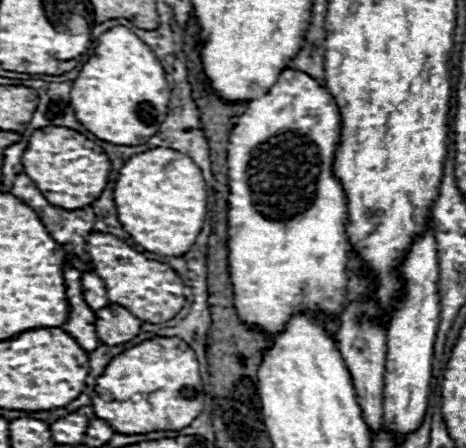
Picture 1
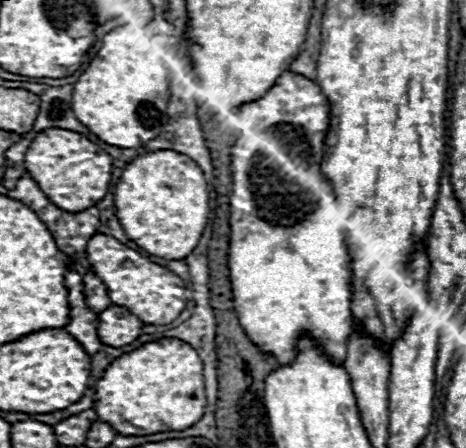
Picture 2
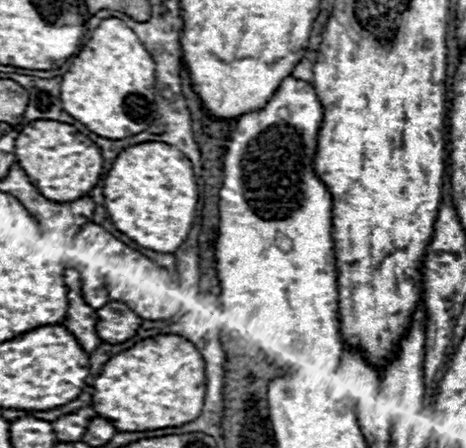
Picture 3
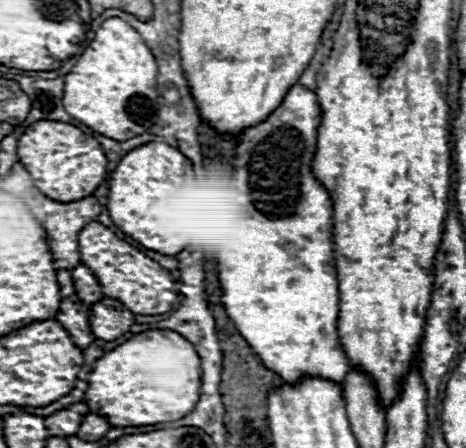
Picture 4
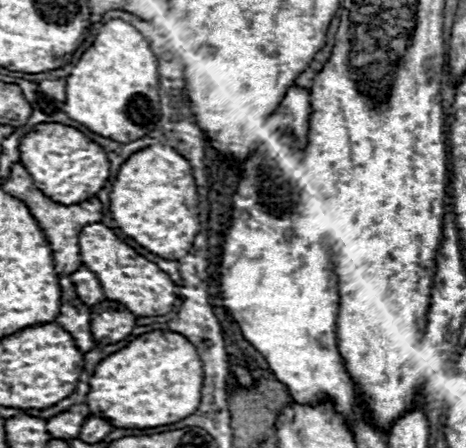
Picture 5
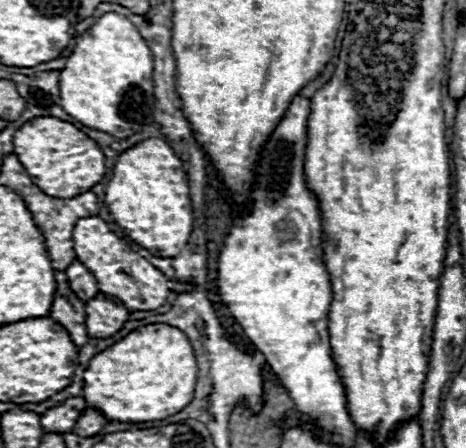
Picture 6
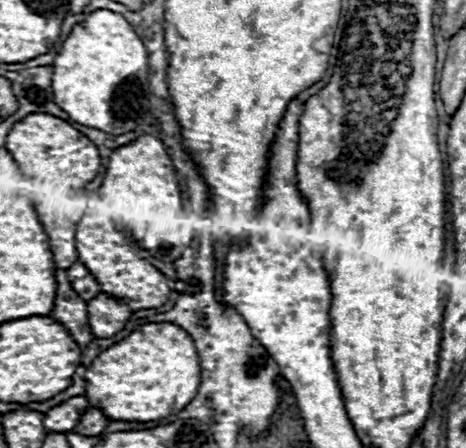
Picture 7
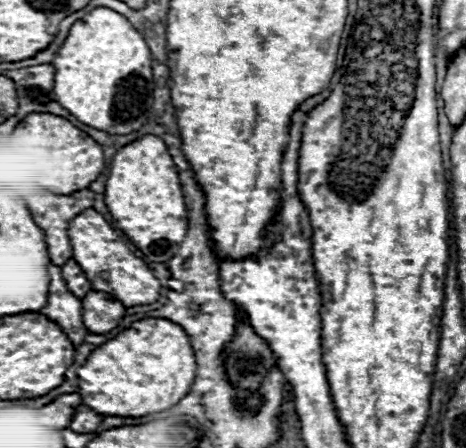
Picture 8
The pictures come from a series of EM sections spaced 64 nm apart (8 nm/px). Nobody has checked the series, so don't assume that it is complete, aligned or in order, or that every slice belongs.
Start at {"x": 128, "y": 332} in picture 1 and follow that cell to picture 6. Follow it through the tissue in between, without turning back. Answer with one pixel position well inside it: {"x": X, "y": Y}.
{"x": 104, "y": 317}

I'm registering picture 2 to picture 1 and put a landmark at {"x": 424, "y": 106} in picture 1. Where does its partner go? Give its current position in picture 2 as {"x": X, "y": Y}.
{"x": 420, "y": 102}

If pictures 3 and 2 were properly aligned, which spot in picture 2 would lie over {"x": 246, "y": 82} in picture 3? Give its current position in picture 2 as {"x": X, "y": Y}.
{"x": 247, "y": 81}

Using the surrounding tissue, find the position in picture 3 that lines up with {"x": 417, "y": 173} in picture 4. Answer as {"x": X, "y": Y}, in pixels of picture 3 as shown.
{"x": 412, "y": 170}

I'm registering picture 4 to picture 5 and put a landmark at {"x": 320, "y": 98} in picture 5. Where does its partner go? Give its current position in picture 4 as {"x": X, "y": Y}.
{"x": 324, "y": 102}

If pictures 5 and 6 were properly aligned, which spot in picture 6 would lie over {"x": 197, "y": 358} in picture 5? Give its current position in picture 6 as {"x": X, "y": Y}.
{"x": 193, "y": 354}

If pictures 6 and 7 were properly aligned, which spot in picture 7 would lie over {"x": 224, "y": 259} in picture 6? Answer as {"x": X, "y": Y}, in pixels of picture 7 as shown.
{"x": 229, "y": 260}

